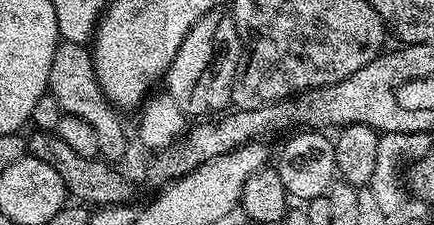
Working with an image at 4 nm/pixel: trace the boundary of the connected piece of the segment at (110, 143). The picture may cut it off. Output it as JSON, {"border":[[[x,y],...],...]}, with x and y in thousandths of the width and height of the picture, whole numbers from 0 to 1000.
{"border":[[[164,182],[136,187],[129,240],[122,244],[108,409],[129,440],[145,507],[194,529],[198,547],[210,551],[221,591],[228,693],[256,724],[272,724],[295,662],[290,573],[274,520],[274,489],[253,462],[228,387],[214,249],[200,204],[184,204]]]}

